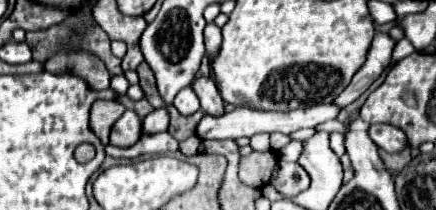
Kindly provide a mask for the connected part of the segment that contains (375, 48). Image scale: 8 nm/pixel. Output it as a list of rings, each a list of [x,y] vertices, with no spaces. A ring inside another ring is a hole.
[[[381,31],[375,33],[365,65],[361,65],[361,69],[355,73],[349,87],[335,99],[339,107],[347,107],[355,99],[359,99],[385,73],[385,69],[391,67],[393,47],[395,47],[395,41],[389,37],[389,33],[381,33]]]

